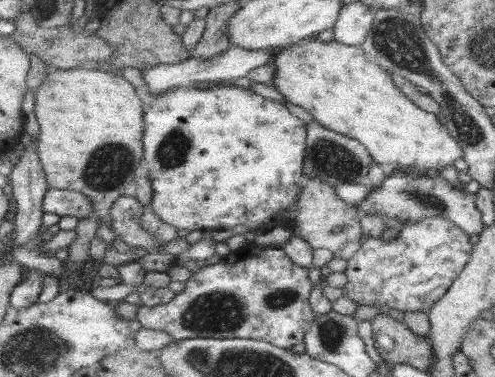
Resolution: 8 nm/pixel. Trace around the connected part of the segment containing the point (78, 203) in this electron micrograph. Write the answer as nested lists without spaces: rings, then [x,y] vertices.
[[[54,187],[47,193],[43,208],[46,213],[75,215],[81,220],[91,217],[95,211],[93,201],[85,193]]]

